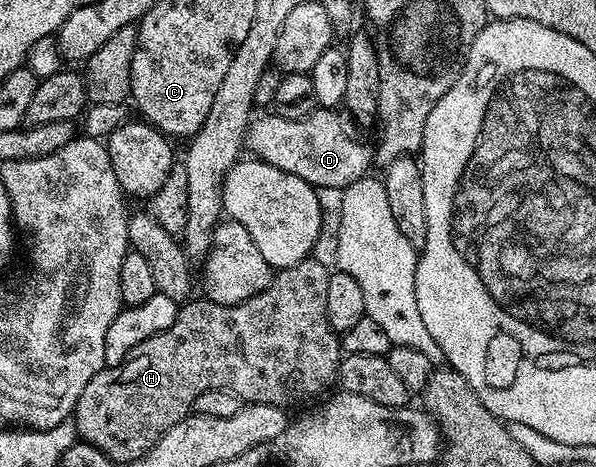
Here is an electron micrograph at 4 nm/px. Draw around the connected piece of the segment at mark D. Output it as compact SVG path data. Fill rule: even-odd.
M318 109L299 121L272 113L258 114L245 132L245 147L250 156L275 165L275 169L283 169L283 173L291 173L315 188L344 189L367 175L375 151L370 144L368 147L357 139L349 139L349 131L337 114L333 109Z

